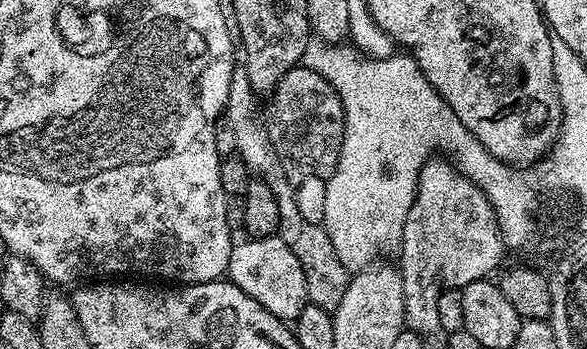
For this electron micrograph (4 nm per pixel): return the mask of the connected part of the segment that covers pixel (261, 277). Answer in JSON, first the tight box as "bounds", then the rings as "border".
{"bounds":[227,236,309,324],"border":[[[279,236],[270,238],[248,238],[244,242],[237,241],[230,252],[227,281],[242,288],[246,296],[258,300],[266,312],[279,318],[285,324],[295,323],[296,317],[304,306],[309,305],[306,292],[306,276],[302,272],[302,264],[290,248]]]}

